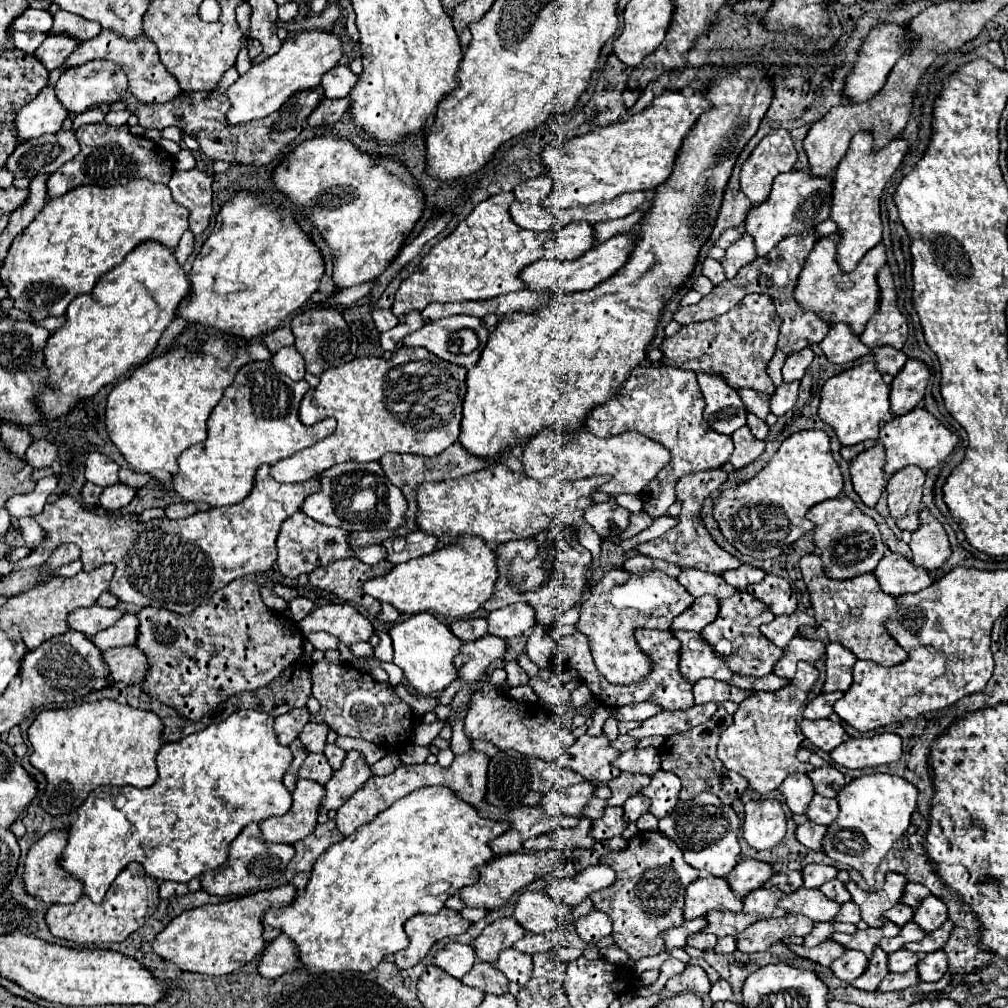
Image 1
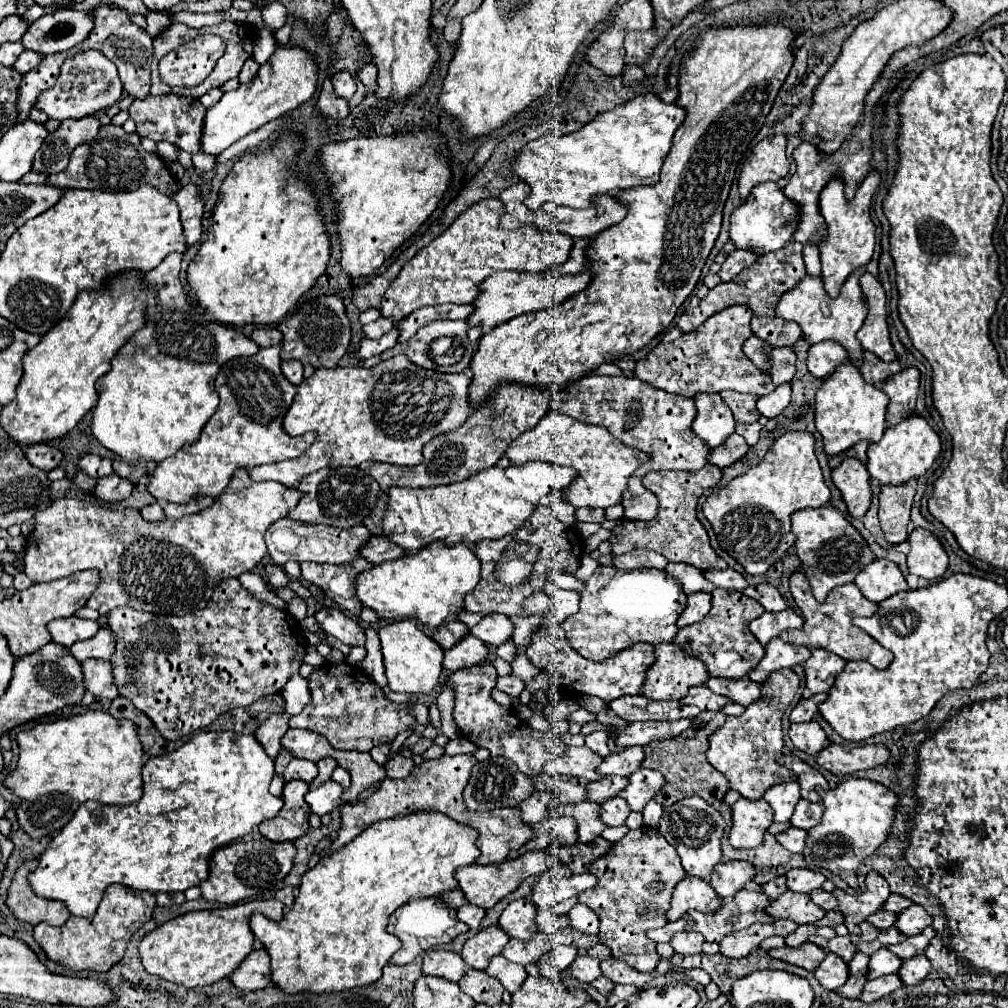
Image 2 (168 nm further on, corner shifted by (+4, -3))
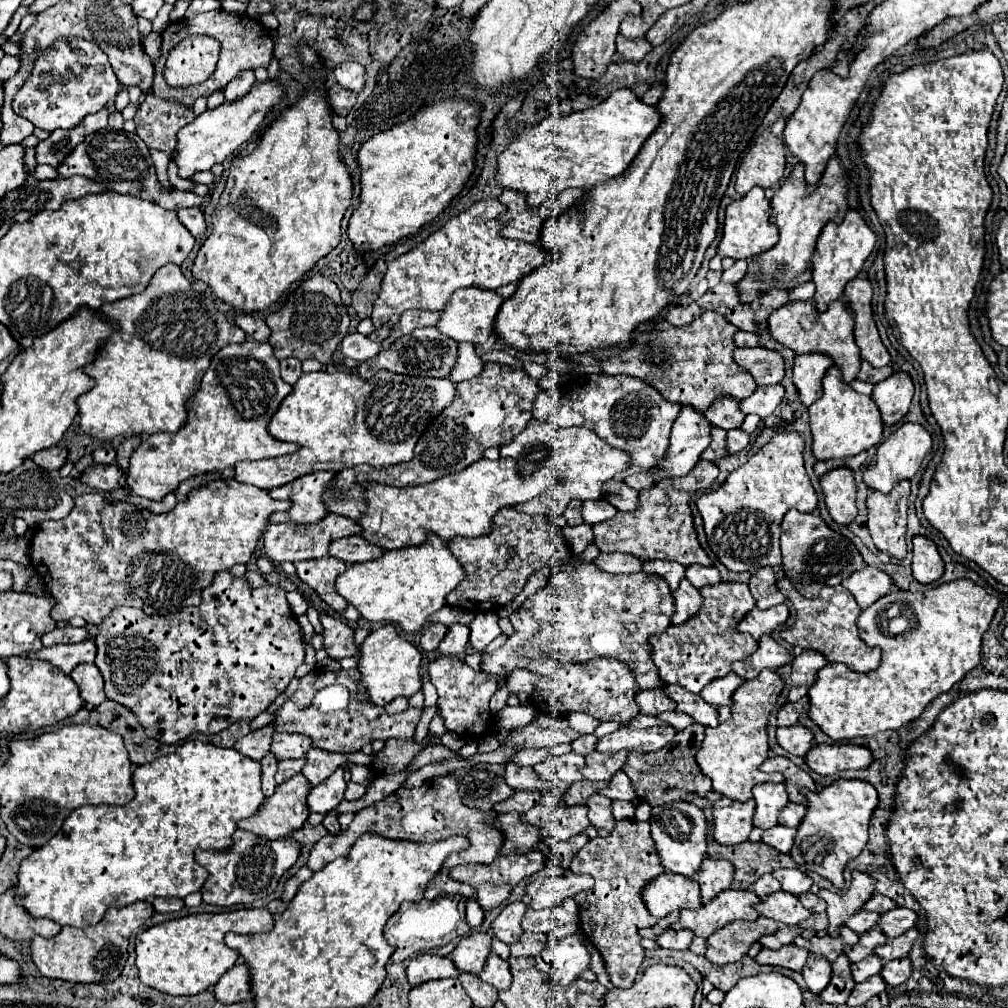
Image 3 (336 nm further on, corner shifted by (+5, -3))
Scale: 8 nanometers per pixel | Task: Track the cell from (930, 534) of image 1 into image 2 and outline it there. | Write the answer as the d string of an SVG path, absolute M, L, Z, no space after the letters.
M913 528L909 534L909 546L907 566L911 574L927 580L937 580L945 574L947 552L929 530Z

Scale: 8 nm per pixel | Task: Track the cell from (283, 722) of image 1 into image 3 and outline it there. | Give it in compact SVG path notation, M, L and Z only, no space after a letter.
M268 724L260 730L254 730L254 732L246 734L242 740L238 740L238 744L234 744L234 748L238 752L242 752L242 756L246 756L246 758L262 760L270 752L272 734L274 734L274 728Z

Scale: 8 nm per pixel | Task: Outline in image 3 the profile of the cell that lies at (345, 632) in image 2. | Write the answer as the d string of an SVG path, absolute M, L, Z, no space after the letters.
M322 614L320 622L324 626L322 648L326 650L330 658L342 660L342 658L358 654L358 648L354 644L354 630L350 626L346 626L342 620L332 618L328 614Z

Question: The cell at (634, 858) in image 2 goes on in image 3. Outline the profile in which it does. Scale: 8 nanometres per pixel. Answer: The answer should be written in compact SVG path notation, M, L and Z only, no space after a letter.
M620 820L616 822L614 830L606 836L606 838L592 838L572 860L570 864L572 872L584 872L590 874L594 878L594 888L580 892L578 896L574 896L576 904L578 904L578 916L580 916L580 932L598 948L598 952L602 954L604 960L604 968L610 976L610 982L616 988L630 988L630 984L634 984L638 972L640 972L640 964L646 958L644 956L644 948L640 946L640 936L638 930L640 928L648 928L654 926L658 920L646 910L640 892L642 888L654 880L658 874L664 872L658 854L654 852L654 842L650 838L650 824L648 822L638 822L638 820Z

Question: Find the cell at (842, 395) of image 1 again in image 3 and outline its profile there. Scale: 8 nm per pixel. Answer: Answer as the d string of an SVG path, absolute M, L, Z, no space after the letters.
M830 366L822 380L822 398L808 408L808 422L812 430L812 454L816 460L832 460L856 456L882 442L882 420L878 406L870 396L862 396L852 386L842 382L838 366Z

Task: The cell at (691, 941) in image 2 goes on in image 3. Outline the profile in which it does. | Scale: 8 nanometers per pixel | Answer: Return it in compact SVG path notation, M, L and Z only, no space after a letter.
M668 928L656 938L656 944L660 948L670 948L670 950L688 950L692 938L694 938L694 932L690 932L690 930Z

